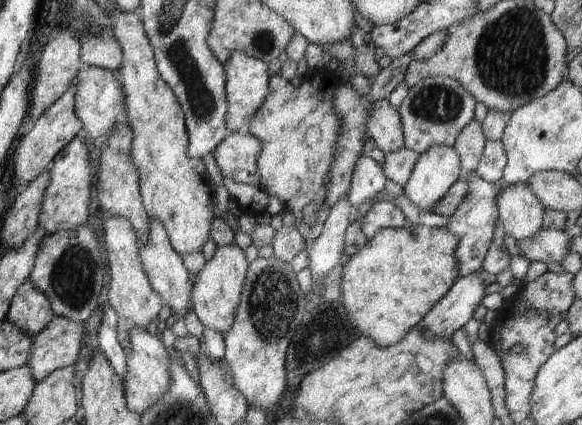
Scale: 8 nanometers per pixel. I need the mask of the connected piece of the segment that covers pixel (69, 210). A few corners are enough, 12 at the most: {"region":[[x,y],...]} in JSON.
{"region":[[74,137],[52,159],[38,224],[50,235],[86,224],[91,179]]}

